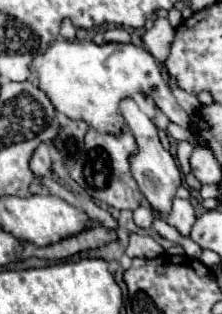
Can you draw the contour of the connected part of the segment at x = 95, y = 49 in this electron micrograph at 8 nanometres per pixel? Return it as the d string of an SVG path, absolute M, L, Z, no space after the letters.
M56 39L48 47L46 55L38 55L32 65L38 71L40 89L48 93L56 109L68 115L70 119L86 121L90 127L98 129L100 133L118 135L126 127L118 103L126 97L134 97L136 93L154 99L158 109L172 123L184 129L192 129L192 117L176 105L176 99L168 89L168 81L162 77L156 59L146 49L134 45L118 45L118 43L104 43L98 47L96 43L90 41L70 43L66 39Z

